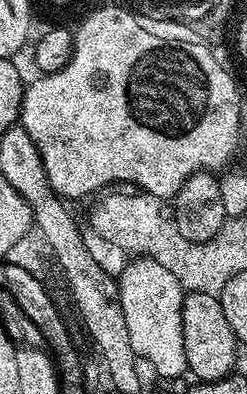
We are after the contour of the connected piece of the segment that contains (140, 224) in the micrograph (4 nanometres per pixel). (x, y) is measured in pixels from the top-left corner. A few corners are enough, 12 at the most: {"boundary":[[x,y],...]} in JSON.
{"boundary":[[103,190],[90,231],[160,263],[184,291],[219,296],[215,241],[182,237],[146,192]]}

